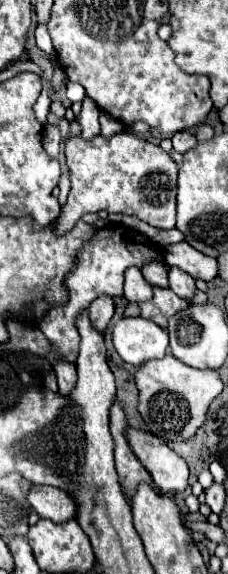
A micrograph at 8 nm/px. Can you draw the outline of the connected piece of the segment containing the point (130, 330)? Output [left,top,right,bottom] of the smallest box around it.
[112,318,168,366]

